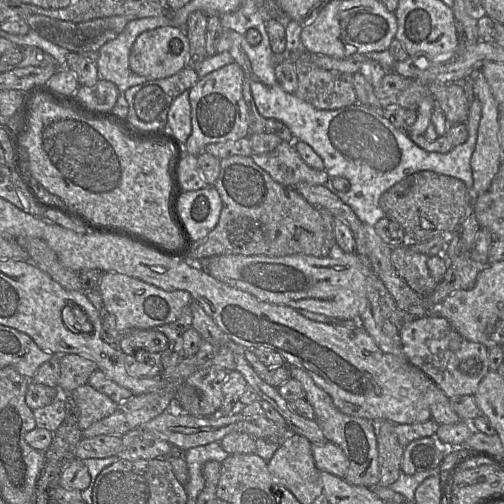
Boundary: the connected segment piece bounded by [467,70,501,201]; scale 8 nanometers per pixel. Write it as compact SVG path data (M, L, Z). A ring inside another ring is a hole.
M474 71L467 79L472 80L474 96L482 107L476 146L470 161L473 175L472 199L474 201L477 196L489 188L501 164L500 125L497 103L482 71Z

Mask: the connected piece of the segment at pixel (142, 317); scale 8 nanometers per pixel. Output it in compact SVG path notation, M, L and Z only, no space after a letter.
M116 272L104 273L98 290L107 313L115 317L119 332L129 328L146 330L153 326L172 324L180 317L183 309L193 301L188 291L165 291L137 278Z

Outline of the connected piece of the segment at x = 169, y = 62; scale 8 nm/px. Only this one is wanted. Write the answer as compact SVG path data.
M161 26L141 33L130 56L130 69L147 80L173 76L186 67L189 40L183 28Z

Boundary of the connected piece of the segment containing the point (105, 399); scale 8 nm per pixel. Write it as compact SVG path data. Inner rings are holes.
M88 383L74 391L74 400L79 409L79 427L82 431L114 413L118 405L109 396L94 389Z

